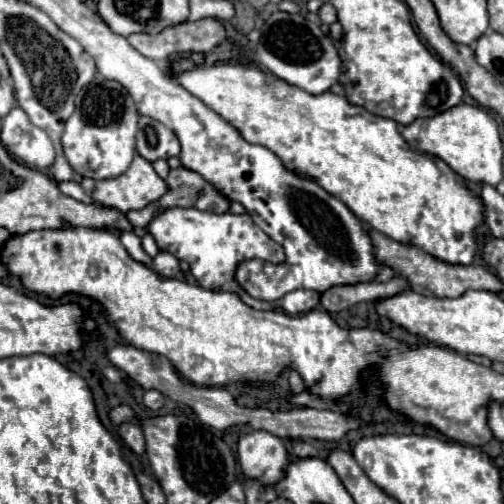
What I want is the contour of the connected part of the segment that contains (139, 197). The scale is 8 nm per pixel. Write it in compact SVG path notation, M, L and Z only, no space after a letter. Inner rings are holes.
M137 154L125 174L121 174L117 178L111 178L111 180L83 178L81 188L87 192L87 196L91 196L99 204L113 206L121 212L129 212L129 210L143 210L147 204L159 200L159 196L163 196L163 192L167 192L167 182L157 176L157 172L153 170L149 160L143 160L143 156Z

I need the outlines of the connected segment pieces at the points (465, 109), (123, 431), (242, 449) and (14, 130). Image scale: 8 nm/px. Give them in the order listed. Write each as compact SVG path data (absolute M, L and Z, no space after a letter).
M459 104L431 118L417 118L413 124L401 130L411 148L433 154L447 162L447 166L465 180L497 186L503 180L503 146L499 138L497 122L479 106Z
M121 424L121 428L119 428L119 436L123 438L123 442L125 442L135 454L143 454L143 452L145 452L143 432L141 432L135 424Z
M259 430L239 438L237 458L247 478L275 486L283 478L283 468L289 464L289 454L281 438Z
M19 106L3 118L1 142L11 156L21 158L31 168L43 170L55 160L55 150L49 136L41 128L35 128Z

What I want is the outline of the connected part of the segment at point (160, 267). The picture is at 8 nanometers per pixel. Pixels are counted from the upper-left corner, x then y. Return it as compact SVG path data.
M159 252L153 260L153 270L167 278L179 276L179 260L175 256L171 256L169 252Z

